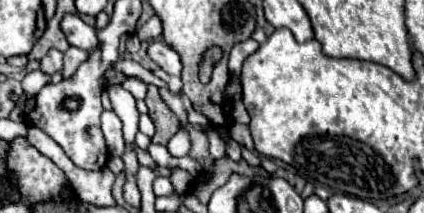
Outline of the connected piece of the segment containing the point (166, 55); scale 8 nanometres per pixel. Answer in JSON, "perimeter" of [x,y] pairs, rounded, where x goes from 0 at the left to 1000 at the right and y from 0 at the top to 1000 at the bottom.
{"perimeter":[[[363,192],[349,221],[349,268],[377,305],[396,352],[425,352],[429,333],[429,286],[420,268],[420,249],[410,249],[392,202],[382,192]]]}

